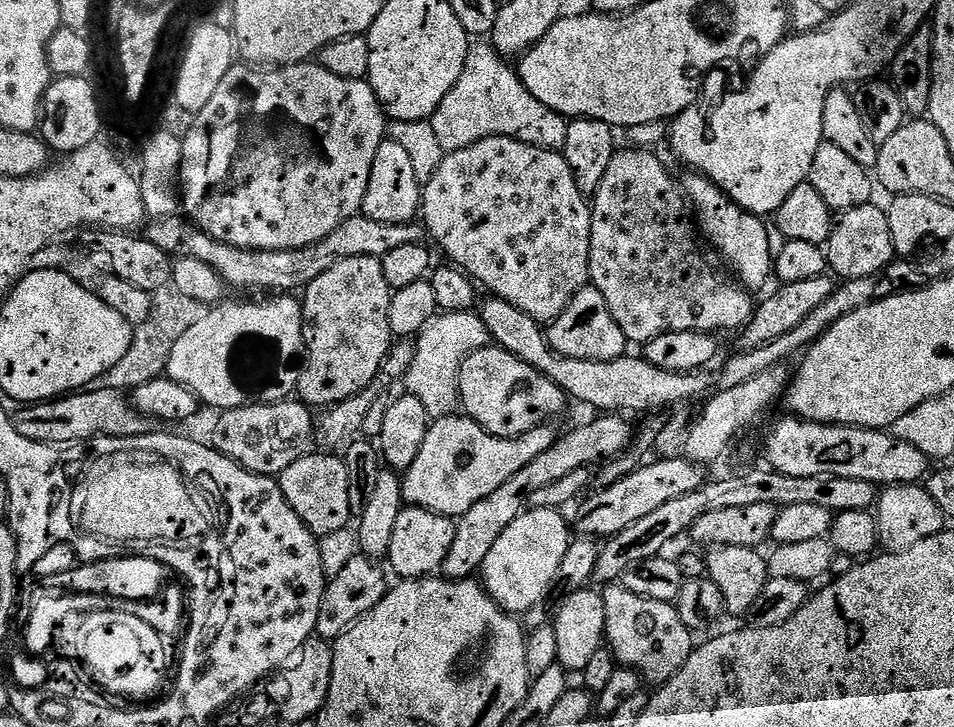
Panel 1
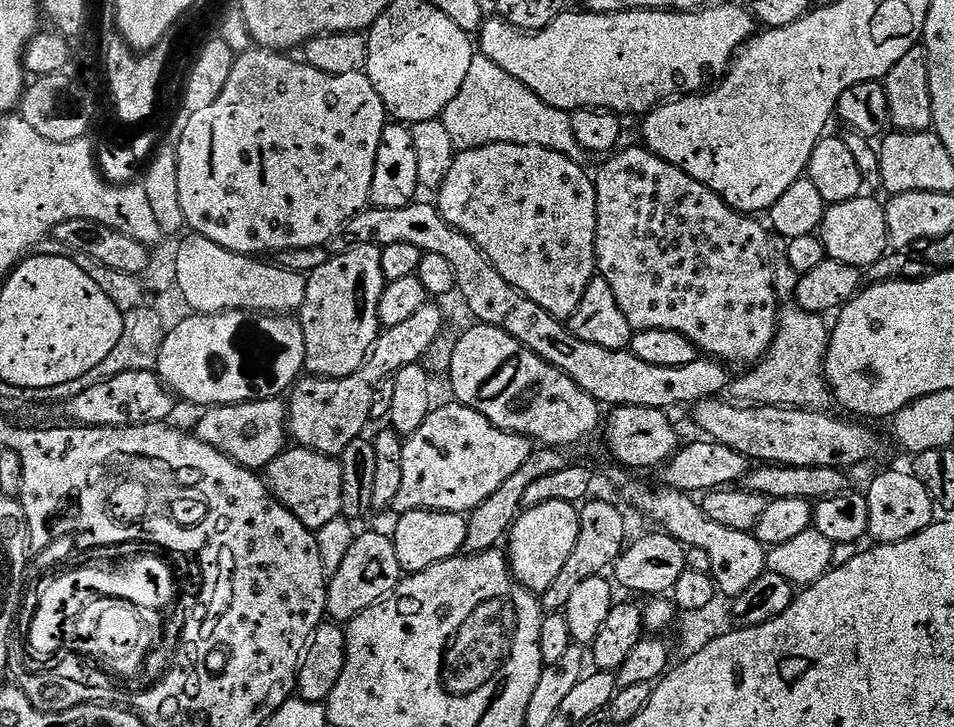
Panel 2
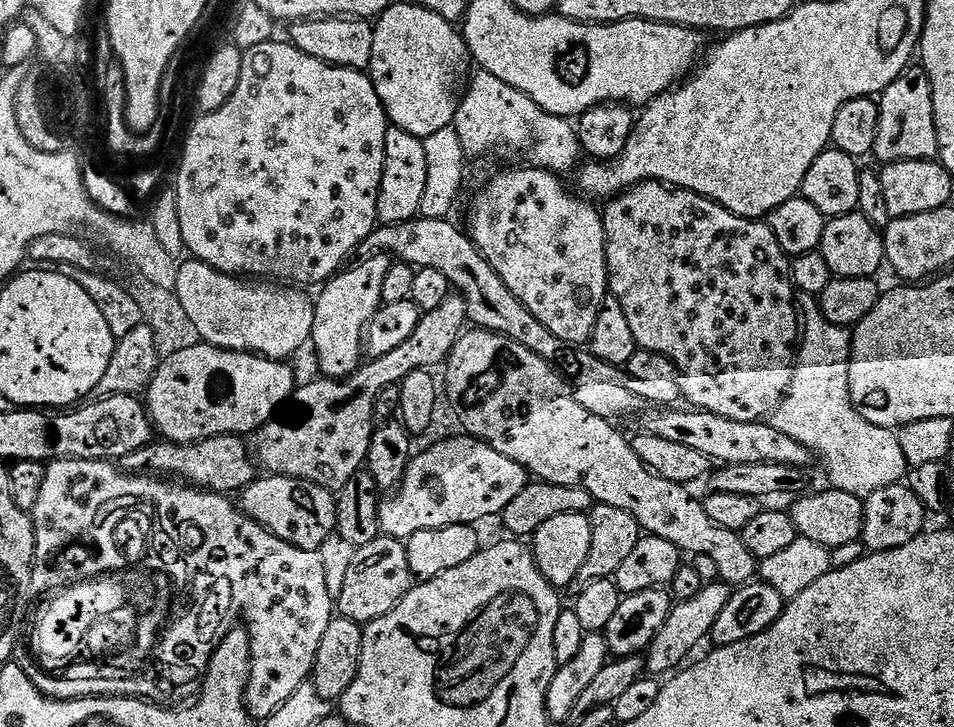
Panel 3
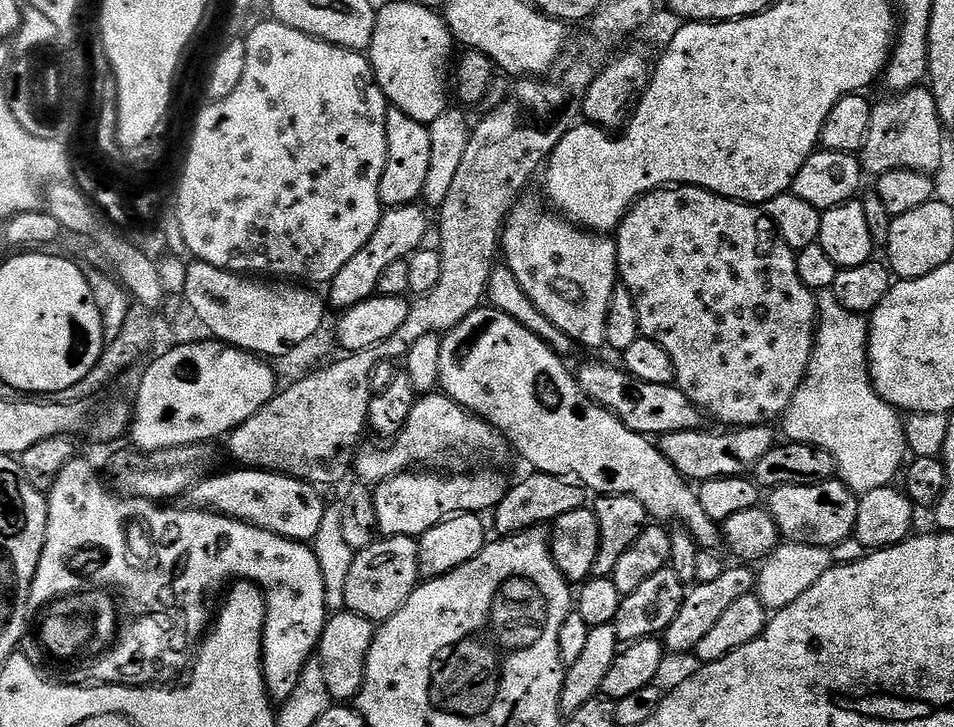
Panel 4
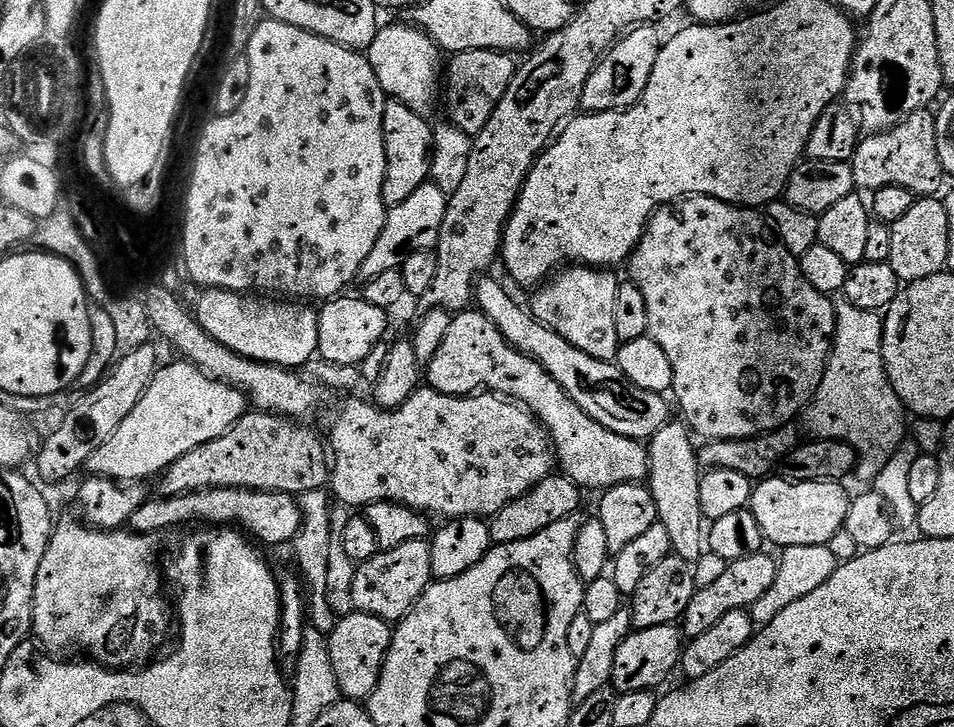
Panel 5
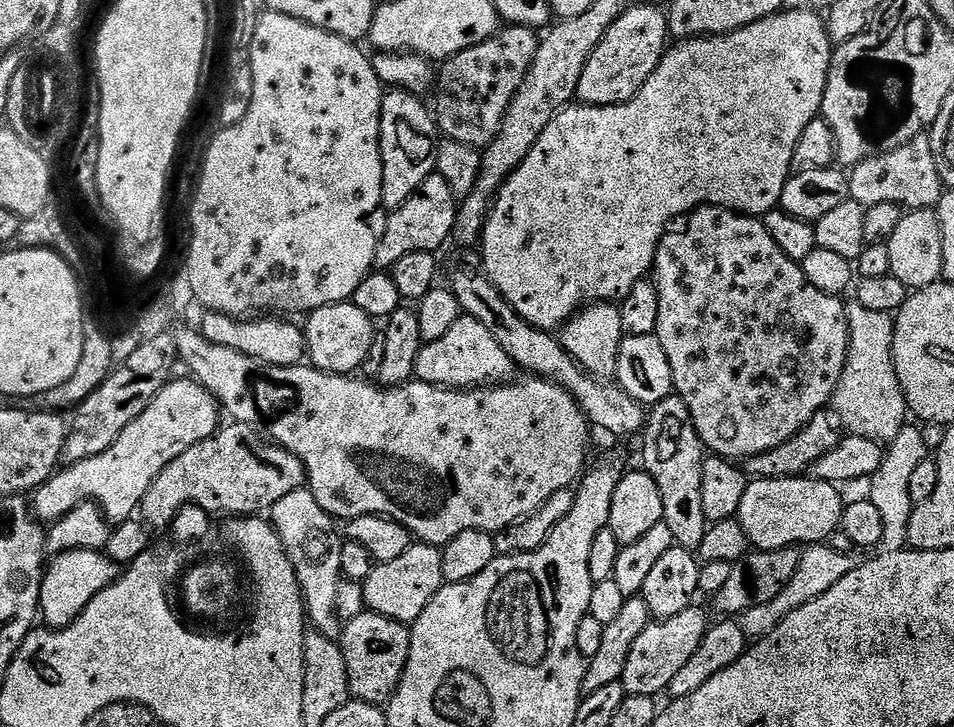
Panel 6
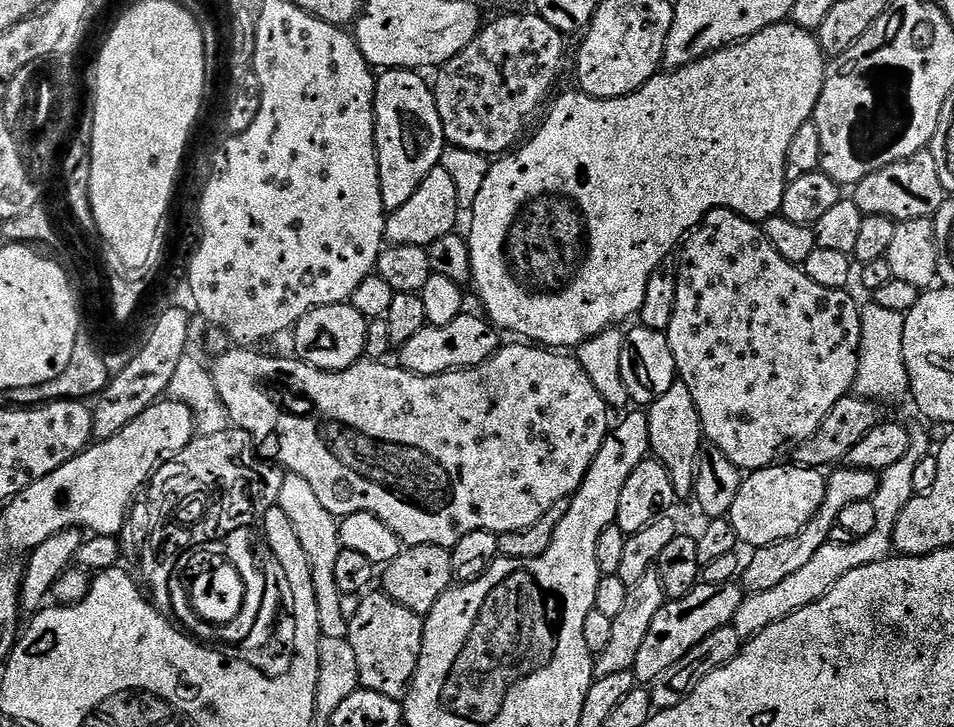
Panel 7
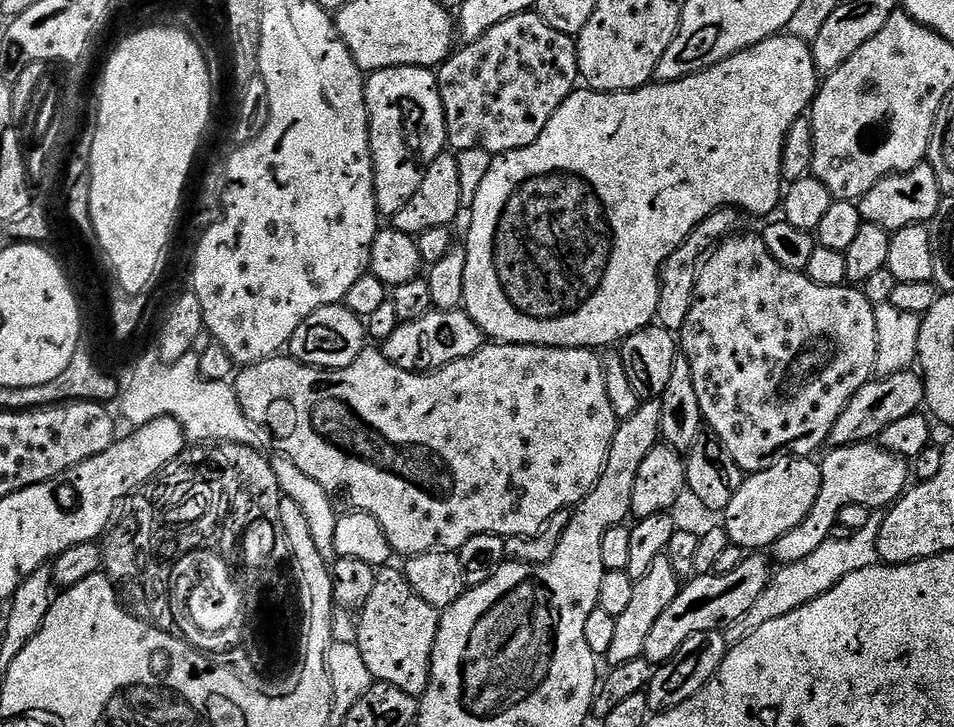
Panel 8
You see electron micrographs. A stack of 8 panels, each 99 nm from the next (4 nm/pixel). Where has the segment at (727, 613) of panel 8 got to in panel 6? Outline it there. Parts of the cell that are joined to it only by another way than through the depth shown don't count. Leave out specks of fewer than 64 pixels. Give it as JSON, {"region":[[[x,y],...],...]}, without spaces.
{"region":[[[699,606],[686,608],[663,618],[653,619],[634,639],[633,645],[629,648],[629,657],[626,658],[625,670],[622,683],[625,689],[632,692],[647,692],[649,694],[659,693],[667,689],[668,683],[690,662],[694,650],[702,642],[710,627],[710,619]]]}

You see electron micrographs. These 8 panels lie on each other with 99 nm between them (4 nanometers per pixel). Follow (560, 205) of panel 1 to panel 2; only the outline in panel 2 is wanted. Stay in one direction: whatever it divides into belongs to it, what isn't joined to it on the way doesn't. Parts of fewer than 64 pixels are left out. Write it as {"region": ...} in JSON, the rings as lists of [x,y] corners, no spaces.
{"region":[[[487,144],[474,150],[457,152],[450,168],[450,174],[446,176],[446,182],[438,190],[438,207],[440,216],[452,228],[469,236],[482,250],[482,254],[498,270],[511,288],[515,288],[525,300],[534,302],[546,310],[554,319],[561,322],[571,321],[573,314],[578,310],[590,282],[597,275],[596,271],[596,185],[591,175],[580,169],[577,161],[566,158],[560,152],[555,152],[542,146],[533,144]]]}

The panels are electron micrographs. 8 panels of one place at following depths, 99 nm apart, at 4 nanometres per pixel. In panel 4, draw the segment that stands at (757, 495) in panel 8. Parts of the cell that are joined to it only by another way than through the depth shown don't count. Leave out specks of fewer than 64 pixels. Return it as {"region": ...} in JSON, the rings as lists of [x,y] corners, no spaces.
{"region":[[[838,478],[821,484],[773,487],[770,494],[772,497],[766,501],[766,507],[785,541],[832,550],[835,544],[853,539],[860,501],[857,493],[851,492]]]}

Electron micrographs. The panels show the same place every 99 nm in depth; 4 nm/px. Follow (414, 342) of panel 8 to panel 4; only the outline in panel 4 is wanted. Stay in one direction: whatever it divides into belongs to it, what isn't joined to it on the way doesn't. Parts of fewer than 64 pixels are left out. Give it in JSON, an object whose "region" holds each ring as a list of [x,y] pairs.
{"region":[[[481,306],[476,311],[469,314],[462,323],[447,333],[440,341],[440,382],[439,387],[442,389],[443,395],[449,396],[451,400],[459,404],[461,408],[469,411],[474,416],[487,421],[504,437],[505,441],[525,460],[528,464],[533,464],[537,473],[546,476],[555,476],[557,478],[571,478],[577,485],[585,484],[590,491],[596,492],[600,496],[632,496],[638,502],[642,502],[642,506],[648,511],[649,517],[656,522],[668,522],[664,520],[680,519],[688,529],[687,535],[695,540],[701,549],[712,548],[722,540],[722,528],[717,521],[712,520],[708,516],[708,511],[700,505],[700,497],[694,491],[693,485],[680,475],[680,471],[671,464],[670,461],[660,453],[659,447],[649,437],[641,436],[639,432],[632,432],[621,420],[617,419],[612,412],[607,412],[601,408],[599,404],[592,403],[580,389],[577,377],[568,373],[568,368],[563,359],[556,355],[556,351],[550,347],[544,340],[539,340],[534,333],[526,330],[518,322],[514,322],[514,318],[510,318],[504,312],[498,312],[491,306]]]}

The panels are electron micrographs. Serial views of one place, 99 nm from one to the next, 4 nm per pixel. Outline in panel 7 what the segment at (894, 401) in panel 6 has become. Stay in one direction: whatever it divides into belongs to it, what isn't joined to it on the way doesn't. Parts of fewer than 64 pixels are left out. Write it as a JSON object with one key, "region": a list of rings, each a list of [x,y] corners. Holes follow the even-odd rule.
{"region":[[[868,302],[860,314],[860,361],[854,385],[857,396],[885,406],[891,400],[900,400],[909,395],[908,371],[902,354],[904,313]],[[868,304],[868,305],[867,305]]]}

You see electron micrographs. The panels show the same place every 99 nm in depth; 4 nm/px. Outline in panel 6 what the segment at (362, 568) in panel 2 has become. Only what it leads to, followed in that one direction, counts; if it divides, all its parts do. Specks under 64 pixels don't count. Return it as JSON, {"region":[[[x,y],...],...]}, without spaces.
{"region":[[[416,542],[398,558],[373,563],[370,574],[365,576],[364,602],[371,611],[411,625],[426,610],[432,595],[445,583],[444,557],[441,549],[434,544]]]}

